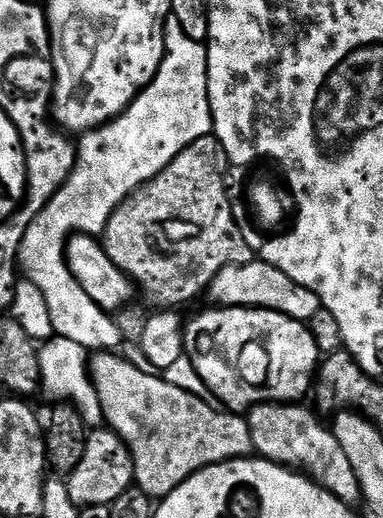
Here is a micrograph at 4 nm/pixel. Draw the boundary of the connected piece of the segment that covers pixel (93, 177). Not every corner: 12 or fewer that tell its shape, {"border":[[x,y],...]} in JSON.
{"border":[[164,23],[154,80],[79,139],[19,269],[45,297],[42,394],[105,425],[89,352],[120,326],[64,247],[212,134],[208,47]]}

